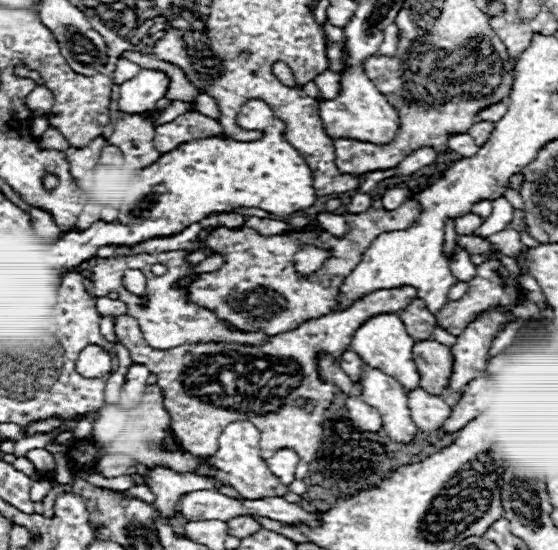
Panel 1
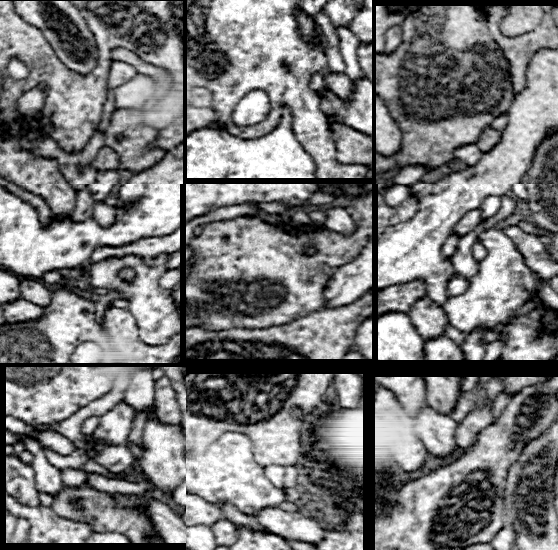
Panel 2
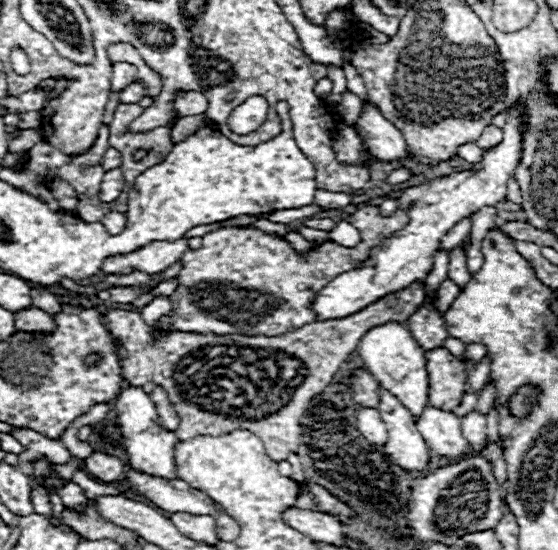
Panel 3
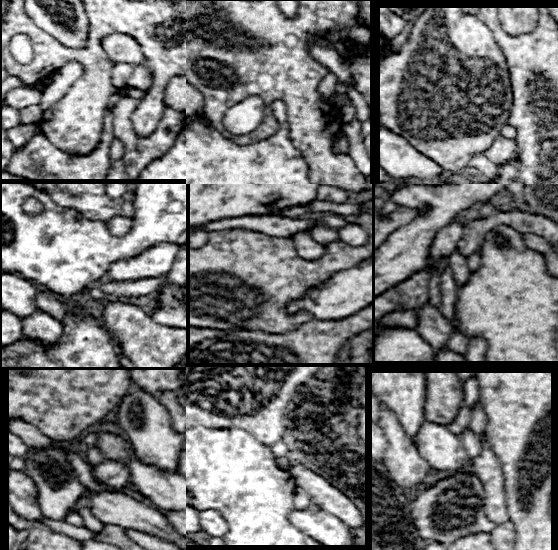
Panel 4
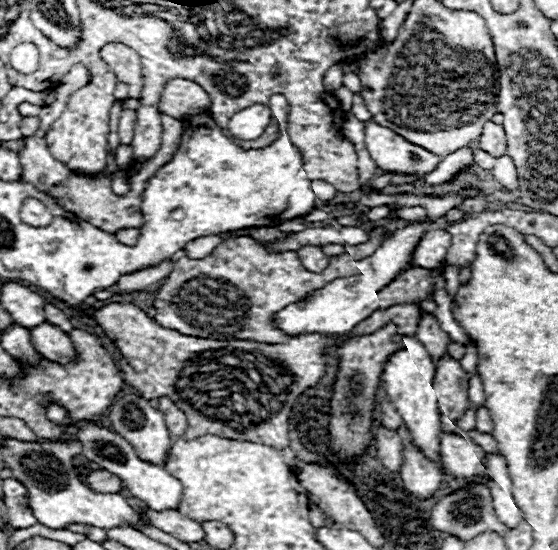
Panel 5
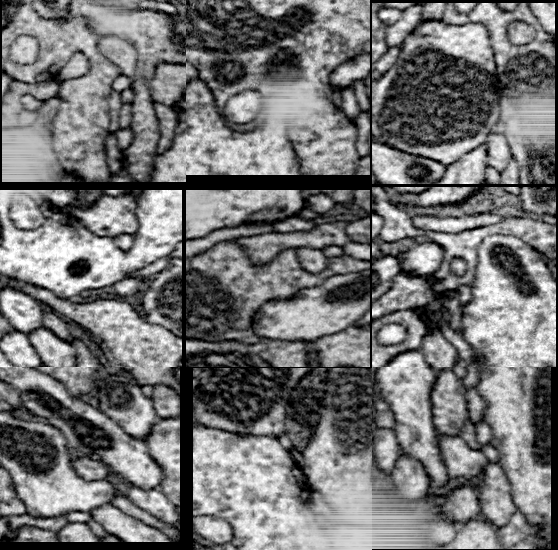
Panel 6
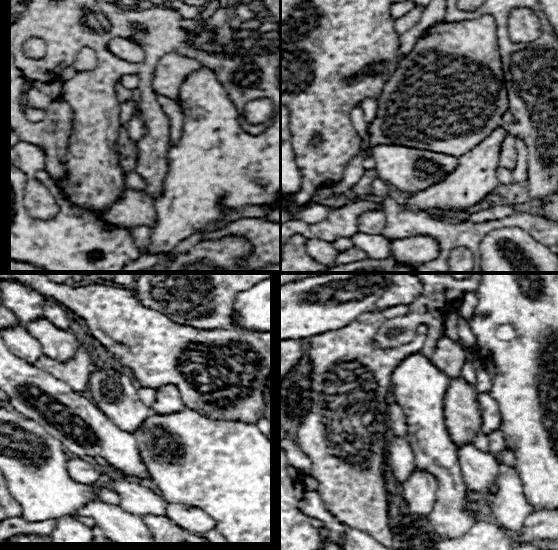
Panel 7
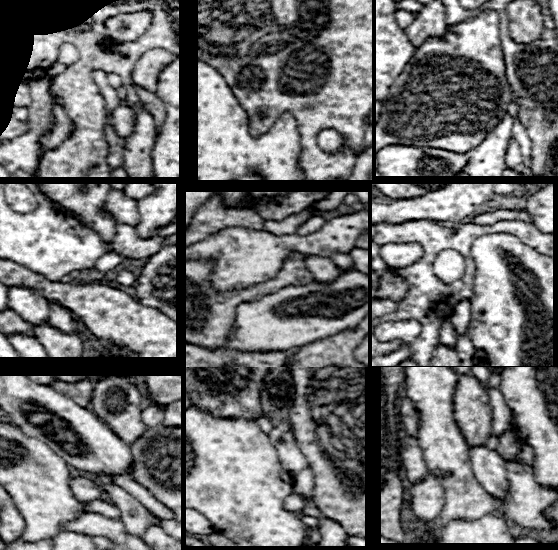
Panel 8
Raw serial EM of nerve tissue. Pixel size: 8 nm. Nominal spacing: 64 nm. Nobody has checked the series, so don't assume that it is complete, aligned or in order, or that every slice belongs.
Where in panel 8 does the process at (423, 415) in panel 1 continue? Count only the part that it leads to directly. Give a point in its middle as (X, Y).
(490, 469)

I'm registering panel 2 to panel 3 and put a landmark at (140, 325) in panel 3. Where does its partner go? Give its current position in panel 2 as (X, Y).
(133, 321)

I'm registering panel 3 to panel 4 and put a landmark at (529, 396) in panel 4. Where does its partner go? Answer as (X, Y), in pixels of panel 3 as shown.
(537, 390)

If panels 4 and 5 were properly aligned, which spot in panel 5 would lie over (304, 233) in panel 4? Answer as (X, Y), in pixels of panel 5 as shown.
(305, 243)

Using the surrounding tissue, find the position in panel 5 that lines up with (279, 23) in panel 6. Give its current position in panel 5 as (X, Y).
(278, 26)

